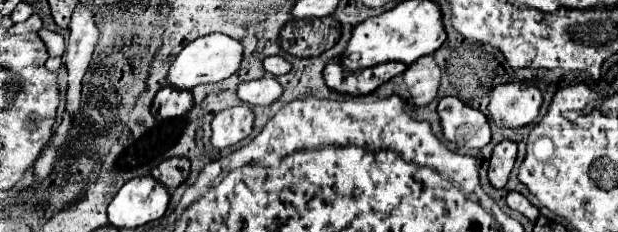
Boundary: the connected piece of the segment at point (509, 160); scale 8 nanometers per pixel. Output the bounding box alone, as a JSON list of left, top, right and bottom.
[489,140,517,188]

